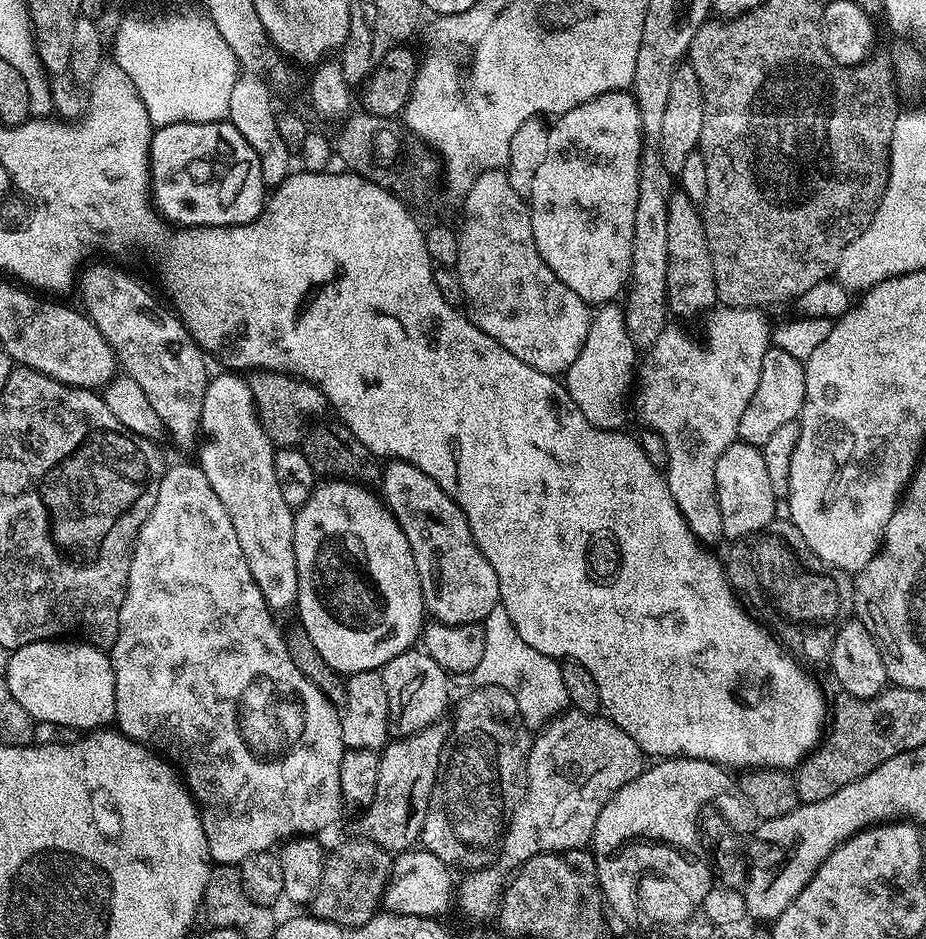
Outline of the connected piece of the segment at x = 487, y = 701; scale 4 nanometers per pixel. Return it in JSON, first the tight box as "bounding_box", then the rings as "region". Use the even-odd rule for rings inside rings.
{"bounding_box":[420,684,534,870],"region":[[[496,684],[473,689],[456,710],[450,747],[420,835],[423,851],[463,870],[483,870],[497,863],[496,852],[498,856],[506,825],[528,793],[528,755],[534,739],[510,690]]]}

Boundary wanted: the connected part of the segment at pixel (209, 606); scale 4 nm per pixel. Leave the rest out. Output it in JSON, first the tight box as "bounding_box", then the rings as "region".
{"bounding_box":[110,463,346,866],"region":[[[195,463],[176,464],[173,468],[171,465],[158,486],[158,502],[140,527],[136,545],[132,547],[130,578],[120,611],[120,629],[116,644],[110,649],[116,699],[114,724],[123,736],[130,737],[157,754],[163,754],[178,769],[200,809],[208,854],[216,864],[239,866],[243,860],[250,858],[250,854],[267,852],[275,849],[281,842],[298,836],[320,834],[316,832],[327,826],[328,812],[336,812],[345,807],[340,786],[340,763],[346,751],[340,725],[341,713],[337,705],[332,704],[322,694],[322,690],[318,690],[318,686],[314,686],[310,678],[306,678],[306,674],[298,670],[298,666],[294,666],[285,633],[282,628],[280,632],[275,619],[277,617],[269,608],[266,598],[262,598],[262,590],[258,590],[258,582],[254,582],[254,574],[250,574],[250,566],[246,566],[246,554],[242,554],[238,534],[234,534],[234,522],[230,522],[230,514],[226,514],[222,498],[214,494],[214,486],[206,482],[204,471]]]}

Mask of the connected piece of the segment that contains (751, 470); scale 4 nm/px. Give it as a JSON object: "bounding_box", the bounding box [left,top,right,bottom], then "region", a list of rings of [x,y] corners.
{"bounding_box":[714,442,778,542],"region":[[[737,442],[726,446],[726,450],[722,450],[722,454],[718,458],[718,466],[714,470],[714,478],[716,479],[716,501],[718,502],[718,510],[722,510],[722,530],[724,536],[729,541],[735,542],[741,540],[744,536],[754,534],[758,530],[762,530],[771,520],[777,519],[778,501],[774,494],[774,486],[770,486],[770,477],[766,471],[766,458],[763,451],[755,444],[746,444]]]}

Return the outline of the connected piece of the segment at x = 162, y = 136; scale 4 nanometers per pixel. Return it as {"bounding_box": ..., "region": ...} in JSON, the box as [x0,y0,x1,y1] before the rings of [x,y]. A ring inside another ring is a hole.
{"bounding_box":[150,119,266,228],"region":[[[227,119],[195,124],[182,122],[156,128],[150,142],[152,203],[167,223],[185,228],[229,228],[257,220],[264,211],[266,185],[253,146]]]}

